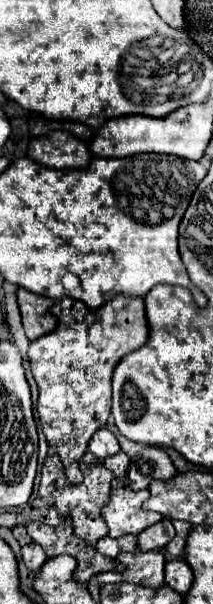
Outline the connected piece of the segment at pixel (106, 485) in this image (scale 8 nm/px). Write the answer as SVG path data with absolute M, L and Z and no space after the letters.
M53 453L47 455L43 467L41 467L41 485L39 493L33 501L27 505L27 521L43 521L47 525L61 525L65 517L73 517L73 529L75 535L81 537L85 543L97 543L101 537L107 535L107 525L105 519L101 517L101 507L109 501L109 491L111 491L111 479L113 473L101 465L93 453L85 453L81 459L81 469L83 469L83 483L81 485L71 485L69 479L65 477L61 459Z

